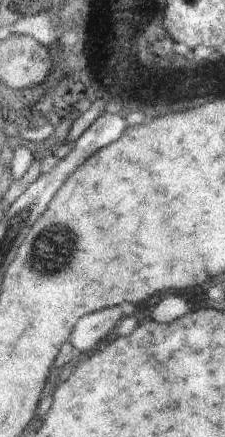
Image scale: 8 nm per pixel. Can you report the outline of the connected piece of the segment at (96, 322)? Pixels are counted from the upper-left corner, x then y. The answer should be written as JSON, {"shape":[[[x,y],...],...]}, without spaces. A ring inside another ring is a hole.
{"shape":[[[119,306],[87,314],[75,324],[73,334],[71,334],[71,344],[77,350],[89,350],[99,340],[106,338],[119,320],[121,320],[121,308]]]}

